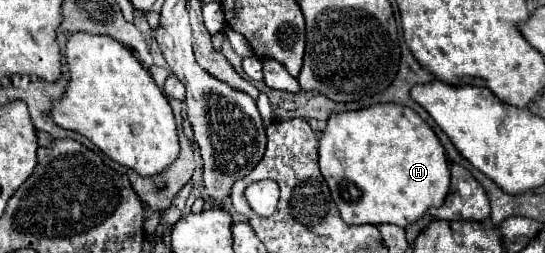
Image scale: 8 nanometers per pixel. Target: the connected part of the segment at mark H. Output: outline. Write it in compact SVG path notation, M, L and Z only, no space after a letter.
M374 104L356 112L332 114L320 138L320 170L346 224L396 224L406 228L418 222L428 208L438 208L450 188L450 168L436 132L412 108L400 104Z

